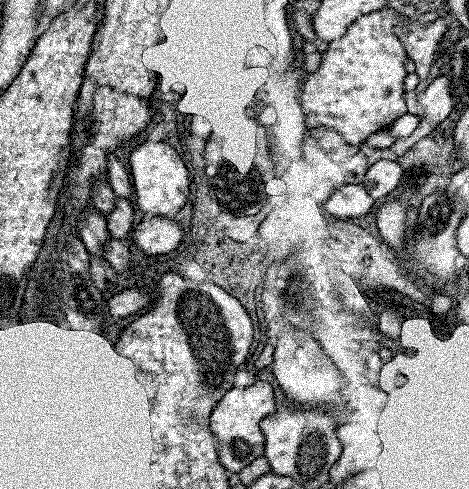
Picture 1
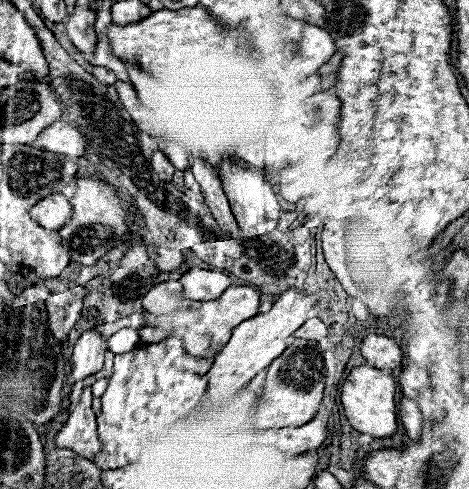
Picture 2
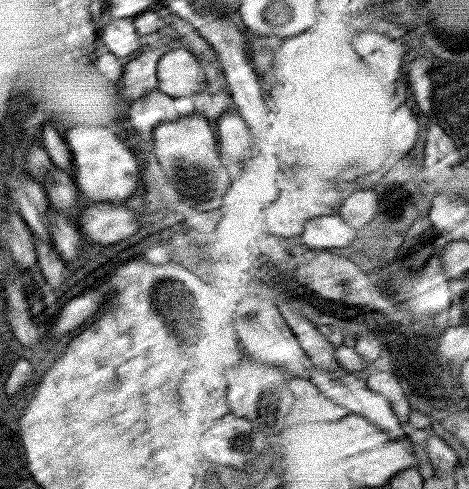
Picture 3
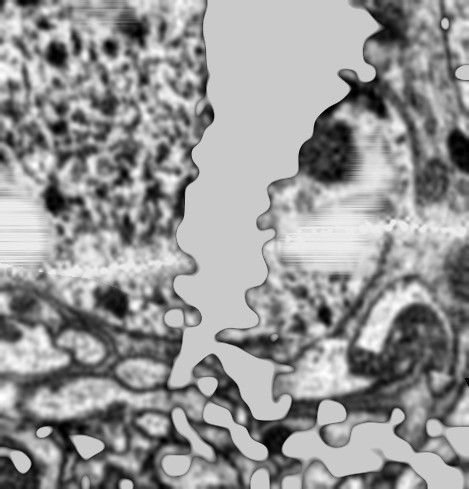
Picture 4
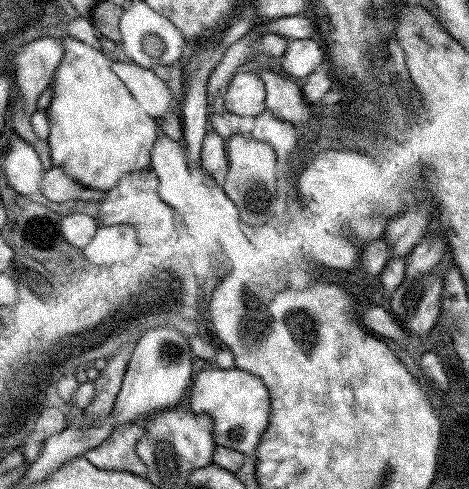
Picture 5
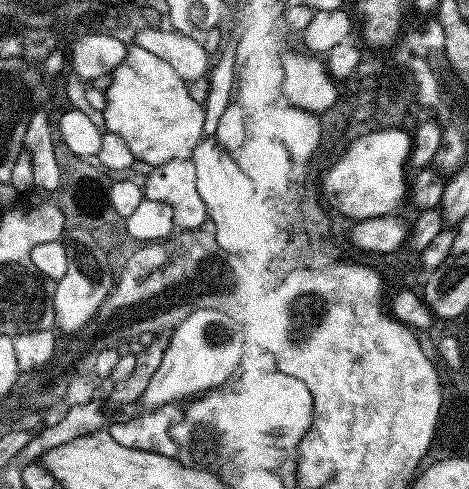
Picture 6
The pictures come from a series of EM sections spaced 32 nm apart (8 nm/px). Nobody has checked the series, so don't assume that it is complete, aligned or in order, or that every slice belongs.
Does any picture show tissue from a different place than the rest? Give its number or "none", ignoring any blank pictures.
4

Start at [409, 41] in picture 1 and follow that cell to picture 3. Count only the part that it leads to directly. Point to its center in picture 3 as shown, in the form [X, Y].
[386, 57]

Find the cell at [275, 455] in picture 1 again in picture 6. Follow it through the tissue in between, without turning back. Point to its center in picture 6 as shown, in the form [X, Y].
[218, 423]

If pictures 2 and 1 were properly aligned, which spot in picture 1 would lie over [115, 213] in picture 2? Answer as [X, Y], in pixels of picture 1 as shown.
[419, 260]

